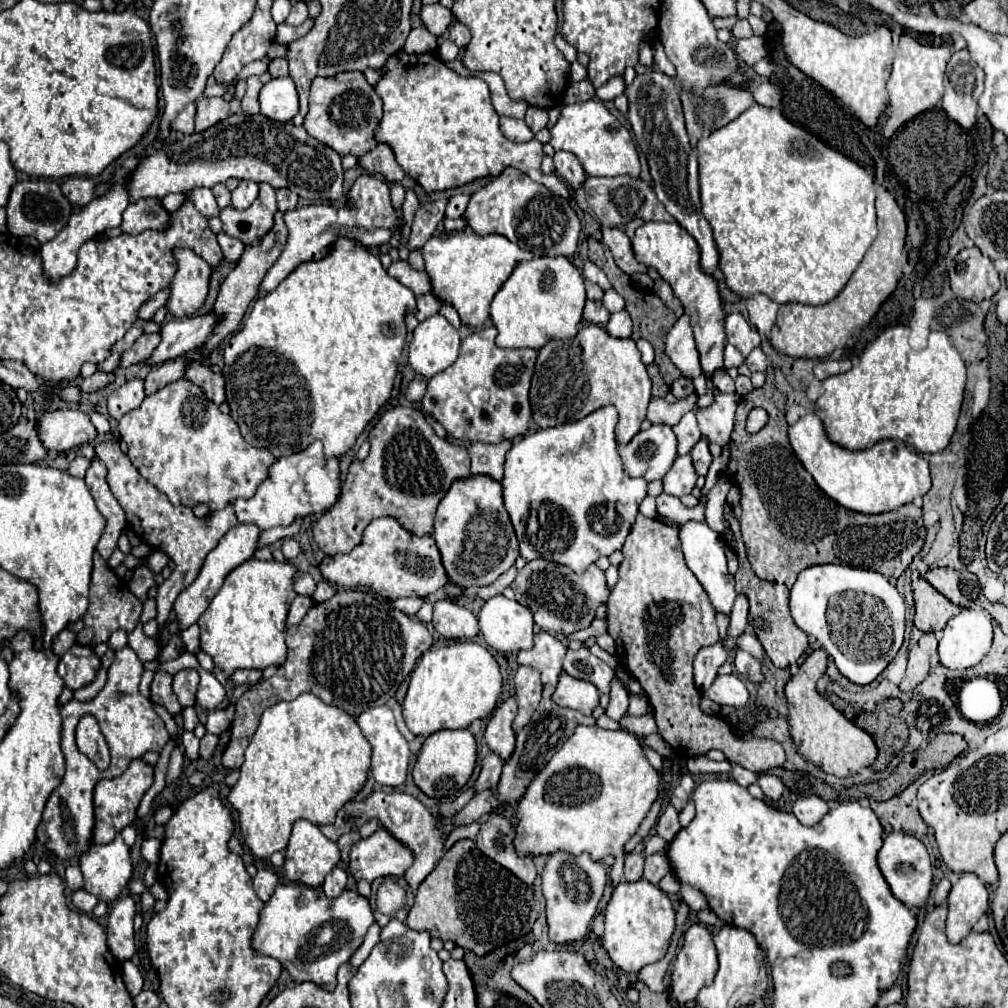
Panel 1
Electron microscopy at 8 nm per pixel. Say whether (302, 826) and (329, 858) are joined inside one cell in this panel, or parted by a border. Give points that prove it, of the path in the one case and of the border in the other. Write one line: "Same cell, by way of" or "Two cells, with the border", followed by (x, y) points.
Same cell, by way of (318, 842)

